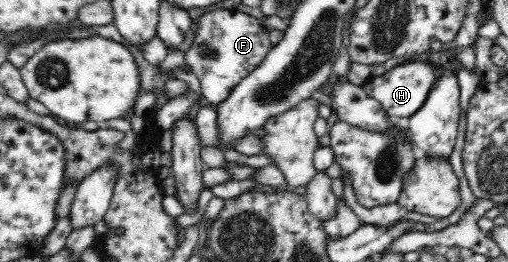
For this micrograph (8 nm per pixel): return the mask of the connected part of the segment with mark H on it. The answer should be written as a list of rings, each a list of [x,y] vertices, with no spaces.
[[[427,58],[424,62],[409,61],[391,68],[389,72],[382,76],[369,80],[363,87],[369,95],[379,101],[387,116],[409,118],[425,104],[429,93],[431,93],[433,86],[435,86],[435,82],[445,74],[445,70],[442,66],[431,64]]]

